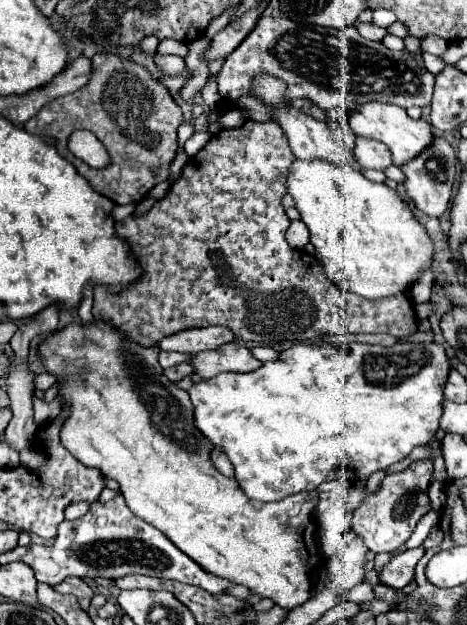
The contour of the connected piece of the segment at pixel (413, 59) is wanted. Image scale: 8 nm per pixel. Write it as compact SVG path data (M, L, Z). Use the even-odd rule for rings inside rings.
M262 16L254 27L254 31L240 43L240 47L226 57L216 83L220 89L220 95L224 99L240 99L242 95L254 95L252 81L258 75L272 75L286 83L286 99L310 99L316 103L322 111L334 109L334 107L346 107L354 109L356 105L368 103L368 101L380 101L398 105L402 109L408 107L426 107L432 101L432 89L434 89L434 75L424 67L420 53L406 53L406 51L390 51L378 41L366 41L358 35L356 27L348 29L326 29L316 25L302 25L294 23L286 17L273 18Z

